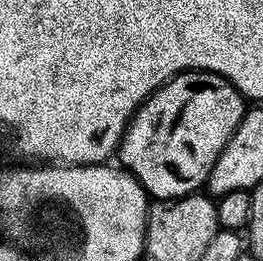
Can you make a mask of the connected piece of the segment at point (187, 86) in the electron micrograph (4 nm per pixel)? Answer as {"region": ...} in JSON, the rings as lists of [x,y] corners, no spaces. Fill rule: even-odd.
{"region":[[[186,70],[183,74],[175,74],[132,115],[124,137],[120,139],[119,165],[133,174],[156,200],[184,198],[187,194],[203,191],[216,157],[222,148],[226,148],[245,113],[246,99],[222,76],[211,74],[209,70]]]}

